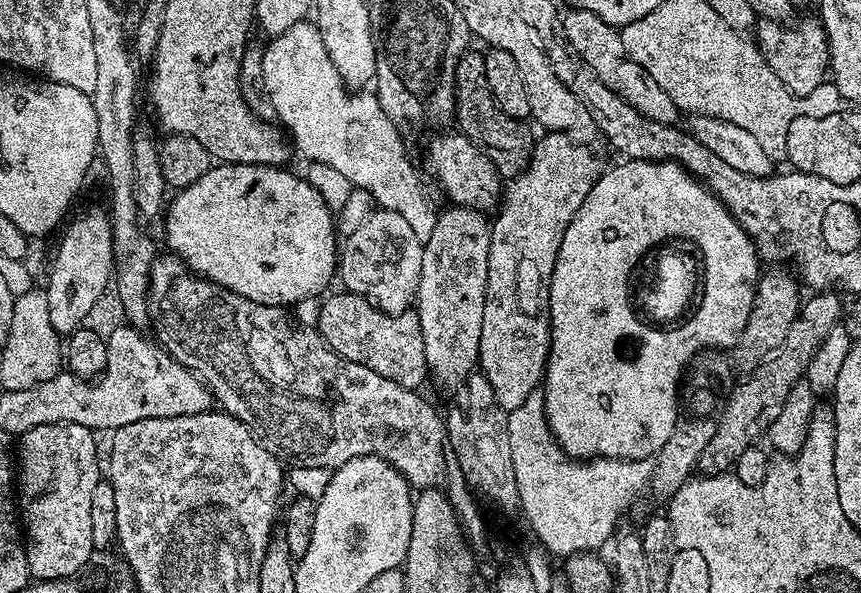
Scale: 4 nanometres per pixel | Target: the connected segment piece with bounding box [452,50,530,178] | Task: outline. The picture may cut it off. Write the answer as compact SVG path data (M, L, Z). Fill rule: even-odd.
M465 51L456 62L456 73L452 82L456 90L456 106L454 109L454 124L461 136L474 145L491 164L501 177L511 178L522 172L528 165L530 155L530 139L524 133L525 125L521 121L510 118L498 110L486 86L484 52Z

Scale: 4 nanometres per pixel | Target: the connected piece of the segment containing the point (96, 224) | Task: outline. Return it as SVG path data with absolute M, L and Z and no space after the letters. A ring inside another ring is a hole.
M102 207L88 208L68 229L63 229L60 249L52 260L52 269L48 272L48 305L50 322L54 330L61 334L71 334L85 323L84 320L96 308L100 295L109 291L114 276L112 259L112 219Z

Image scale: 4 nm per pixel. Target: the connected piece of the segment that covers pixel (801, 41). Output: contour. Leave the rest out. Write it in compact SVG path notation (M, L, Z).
M757 19L754 43L770 70L780 79L782 86L786 86L788 93L805 96L810 94L810 90L818 90L818 86L825 83L829 75L828 35L824 33L824 26L819 22L796 24L793 28L784 27L788 26L779 20Z

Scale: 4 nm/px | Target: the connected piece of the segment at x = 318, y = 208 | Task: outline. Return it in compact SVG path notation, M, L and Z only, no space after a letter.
M217 163L206 174L202 174L202 178L198 178L198 182L194 182L194 186L186 186L179 189L175 193L176 196L171 197L170 203L166 208L164 220L164 236L168 239L168 244L173 253L185 261L197 276L203 276L205 280L212 280L218 286L222 286L226 290L230 290L234 294L238 294L242 298L250 298L250 302L258 302L259 304L269 304L275 308L281 306L289 306L288 304L296 304L299 300L304 300L307 296L319 297L325 291L327 286L338 272L338 235L337 229L334 227L334 213L325 207L323 200L318 192L308 184L303 175L295 176L289 169L284 166L273 166L271 164L226 164Z

